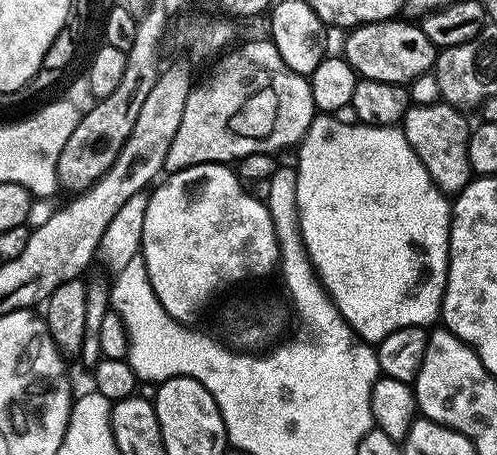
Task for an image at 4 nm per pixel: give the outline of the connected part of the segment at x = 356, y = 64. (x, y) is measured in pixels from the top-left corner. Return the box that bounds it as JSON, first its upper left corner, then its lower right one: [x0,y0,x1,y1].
[343,17,439,85]

